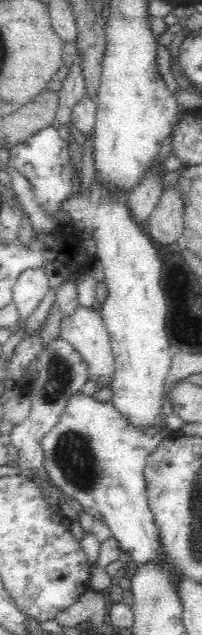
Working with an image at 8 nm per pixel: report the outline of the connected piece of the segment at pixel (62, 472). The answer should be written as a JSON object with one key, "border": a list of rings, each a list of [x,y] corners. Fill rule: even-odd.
{"border":[[[80,391],[72,392],[72,396],[68,396],[59,421],[41,440],[43,467],[53,484],[62,494],[78,500],[90,517],[104,522],[112,532],[112,537],[118,541],[121,550],[130,554],[133,561],[140,564],[162,560],[162,547],[158,541],[159,530],[156,529],[153,513],[148,505],[143,469],[148,454],[154,452],[162,440],[161,431],[152,427],[135,428],[110,401],[100,402],[92,395],[84,395]]]}

